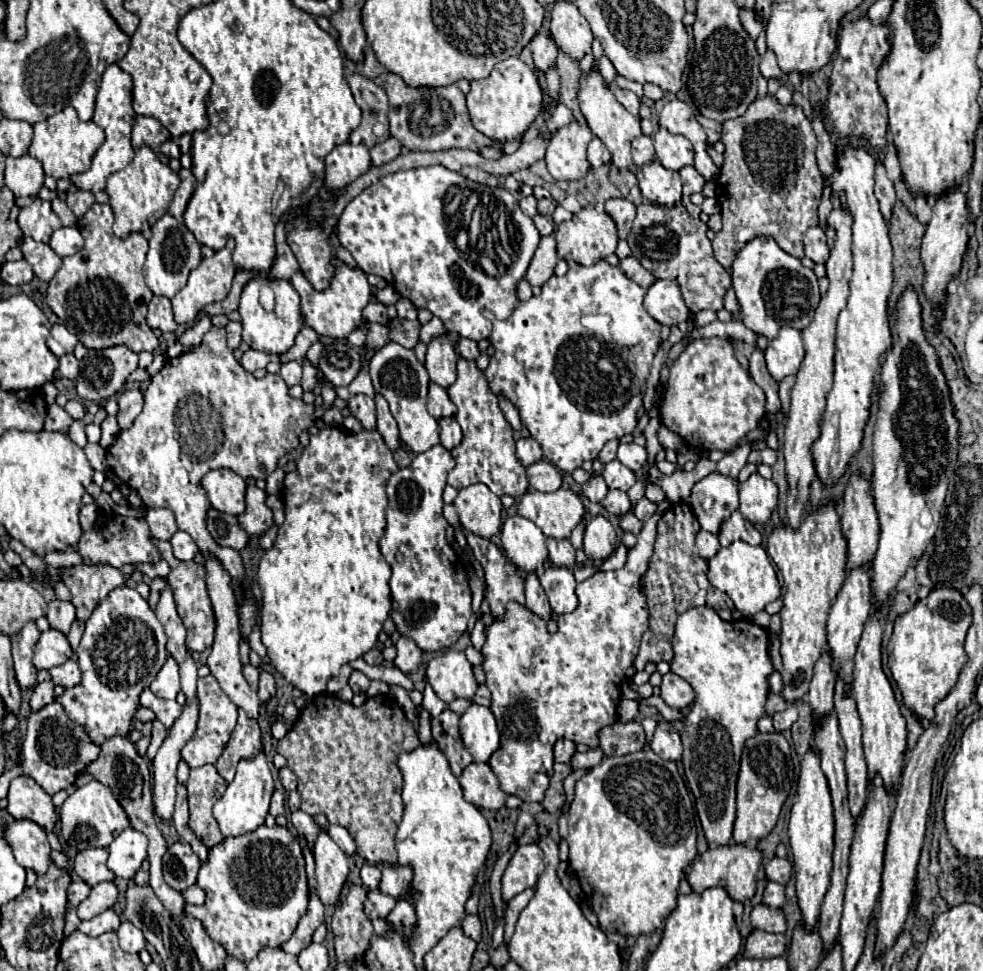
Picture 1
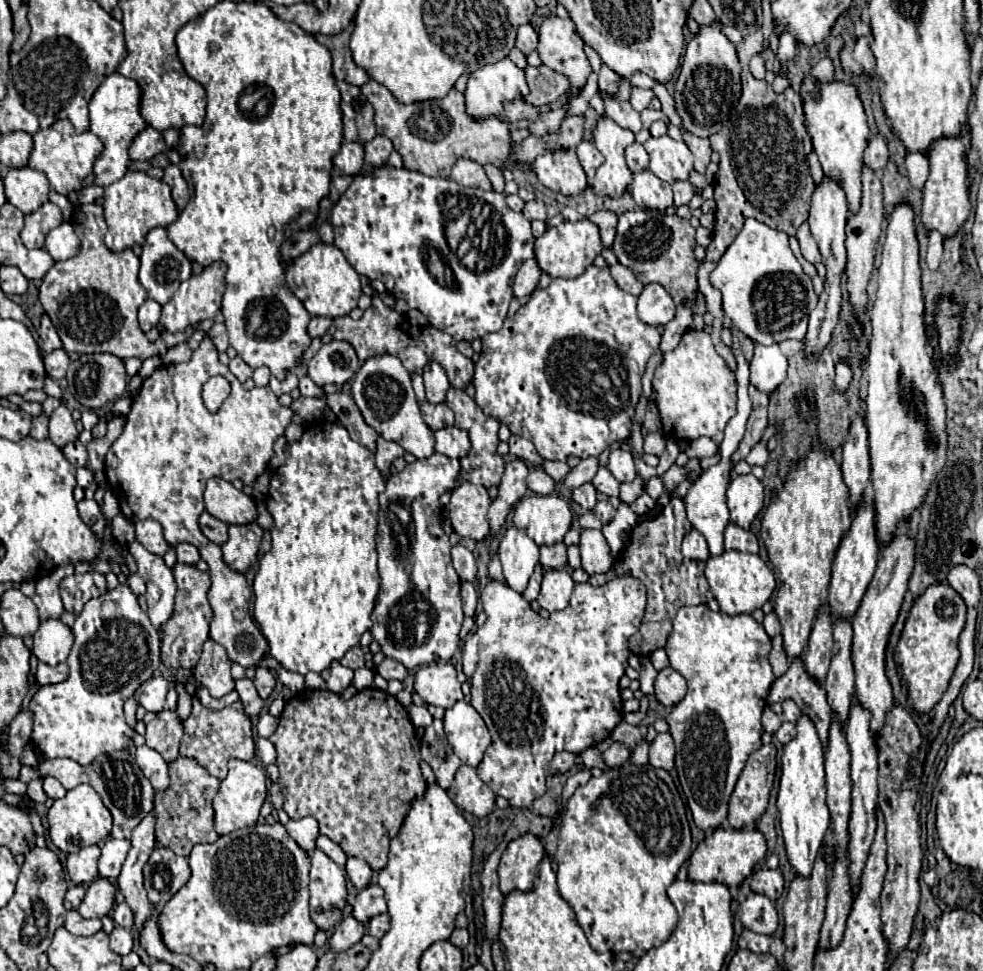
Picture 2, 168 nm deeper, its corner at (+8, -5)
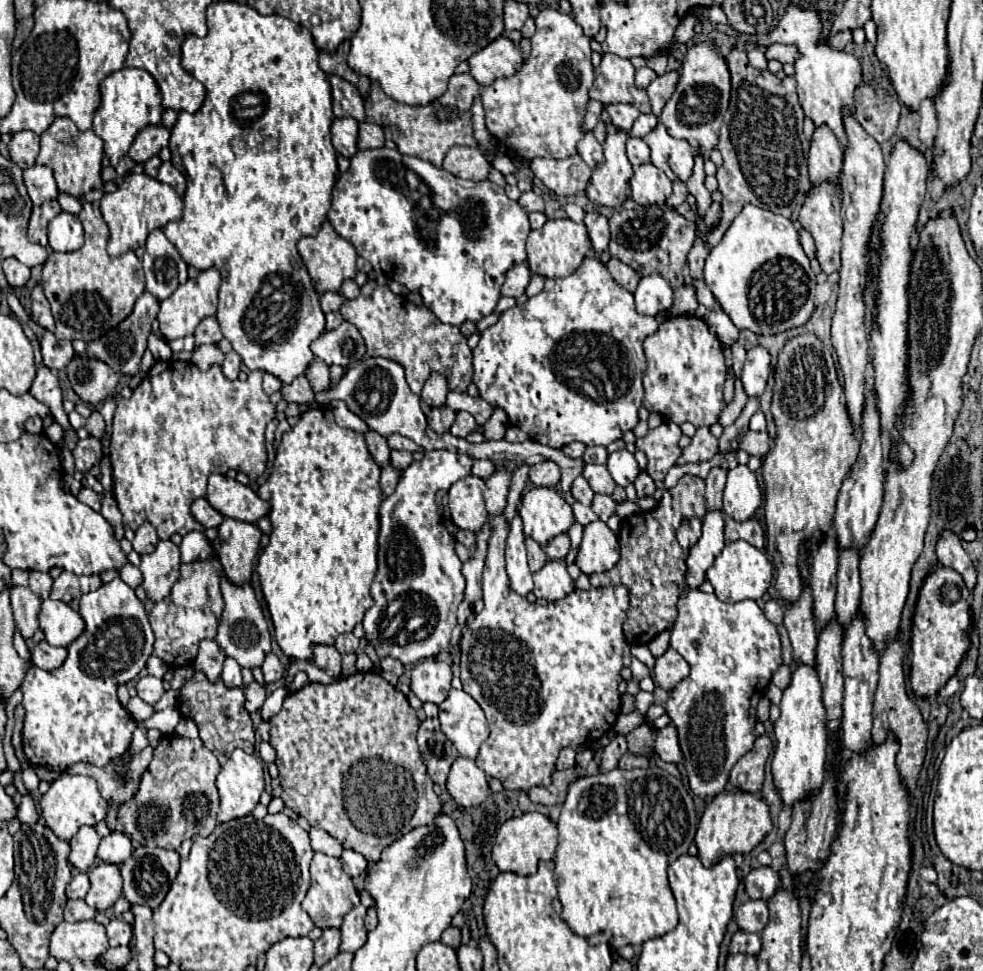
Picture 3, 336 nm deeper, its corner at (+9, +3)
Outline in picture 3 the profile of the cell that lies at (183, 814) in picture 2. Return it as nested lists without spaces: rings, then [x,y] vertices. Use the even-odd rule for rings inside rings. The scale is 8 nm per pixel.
[[[165,735],[155,747],[149,767],[141,775],[141,785],[133,801],[125,801],[125,805],[119,807],[117,831],[125,833],[135,843],[161,849],[179,849],[179,845],[193,835],[209,837],[217,825],[219,795],[215,779],[219,769],[217,757],[201,745],[199,737],[185,739],[179,735]]]

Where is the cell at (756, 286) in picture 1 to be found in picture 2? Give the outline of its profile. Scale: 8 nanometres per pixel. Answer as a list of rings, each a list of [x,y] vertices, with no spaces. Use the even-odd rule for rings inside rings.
[[[746,219],[742,231],[710,273],[710,283],[722,293],[724,315],[760,345],[786,339],[802,341],[808,329],[808,315],[818,301],[810,277],[788,247],[786,233],[774,231],[756,219]]]

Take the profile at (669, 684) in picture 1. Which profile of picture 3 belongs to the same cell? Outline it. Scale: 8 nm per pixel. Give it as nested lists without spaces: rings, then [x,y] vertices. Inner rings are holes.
[[[669,647],[665,655],[659,657],[653,667],[653,679],[657,681],[659,687],[667,691],[671,691],[687,675],[689,675],[689,665],[673,647]]]

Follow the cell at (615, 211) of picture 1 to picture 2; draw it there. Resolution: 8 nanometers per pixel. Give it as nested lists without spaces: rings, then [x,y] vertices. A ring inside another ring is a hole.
[[[598,211],[594,215],[590,215],[590,221],[598,225],[600,229],[600,237],[602,237],[602,245],[610,247],[616,235],[616,223],[618,223],[618,215],[614,211]]]

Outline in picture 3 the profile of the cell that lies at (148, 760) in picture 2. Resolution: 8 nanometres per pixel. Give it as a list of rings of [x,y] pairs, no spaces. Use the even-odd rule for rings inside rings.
[[[139,723],[137,727],[135,727],[135,731],[133,731],[133,743],[131,743],[131,749],[135,751],[135,753],[139,753],[141,749],[145,749],[147,747],[147,729]]]

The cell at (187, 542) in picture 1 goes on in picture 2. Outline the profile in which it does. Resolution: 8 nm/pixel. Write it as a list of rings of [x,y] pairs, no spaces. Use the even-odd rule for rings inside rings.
[[[178,543],[174,545],[176,549],[176,557],[178,557],[178,563],[188,563],[188,565],[196,565],[196,561],[200,559],[200,553],[194,545],[190,543]]]

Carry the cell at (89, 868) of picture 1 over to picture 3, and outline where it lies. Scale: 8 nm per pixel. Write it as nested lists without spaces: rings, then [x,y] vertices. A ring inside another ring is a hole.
[[[83,825],[83,827],[77,831],[77,835],[69,841],[69,843],[71,843],[69,861],[71,861],[79,871],[87,871],[87,869],[93,865],[93,861],[95,861],[95,853],[97,853],[99,841],[101,841],[101,837],[97,835],[95,827]]]

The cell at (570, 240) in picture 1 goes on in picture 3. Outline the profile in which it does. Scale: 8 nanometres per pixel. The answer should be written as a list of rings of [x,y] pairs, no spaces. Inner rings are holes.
[[[571,219],[547,221],[539,231],[531,231],[527,237],[527,267],[531,273],[541,277],[555,279],[571,275],[589,253],[591,253],[591,241],[585,225],[575,223]]]

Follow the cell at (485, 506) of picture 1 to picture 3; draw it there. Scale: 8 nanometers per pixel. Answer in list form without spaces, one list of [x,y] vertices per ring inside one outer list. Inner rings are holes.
[[[463,477],[449,489],[449,511],[451,519],[459,529],[479,533],[487,523],[487,509],[483,499],[483,479]]]

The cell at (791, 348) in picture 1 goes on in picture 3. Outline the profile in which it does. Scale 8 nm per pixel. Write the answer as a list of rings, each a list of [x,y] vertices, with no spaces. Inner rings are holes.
[[[763,347],[747,351],[747,359],[741,371],[741,383],[749,397],[759,397],[771,375],[771,357]]]

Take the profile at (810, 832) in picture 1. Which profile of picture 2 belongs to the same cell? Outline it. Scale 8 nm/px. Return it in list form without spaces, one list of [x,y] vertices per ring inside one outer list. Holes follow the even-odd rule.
[[[802,715],[796,723],[798,735],[788,745],[784,745],[782,755],[782,779],[778,791],[778,811],[780,827],[784,835],[784,847],[788,861],[798,877],[810,877],[814,861],[820,847],[824,845],[824,835],[830,827],[830,811],[826,807],[826,779],[824,779],[824,749],[816,735],[812,721]]]

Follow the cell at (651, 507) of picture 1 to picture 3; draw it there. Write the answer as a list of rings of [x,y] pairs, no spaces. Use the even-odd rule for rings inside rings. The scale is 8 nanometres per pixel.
[[[641,471],[639,477],[637,477],[637,481],[635,481],[635,489],[637,489],[639,497],[647,497],[647,495],[653,495],[655,483],[653,483],[653,479],[645,471]]]

